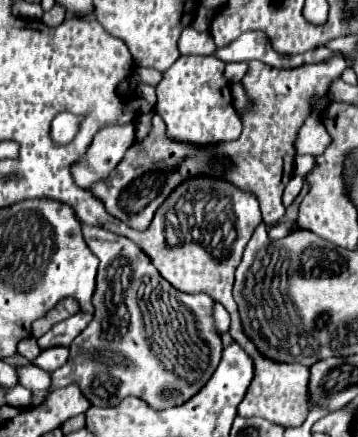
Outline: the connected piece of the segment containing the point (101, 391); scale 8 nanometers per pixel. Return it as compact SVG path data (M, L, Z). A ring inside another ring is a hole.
M82 223L82 235L90 251L100 259L94 295L96 311L88 329L80 333L76 341L72 341L68 363L51 374L50 392L75 383L88 397L88 401L98 407L116 405L128 395L146 401L154 409L166 409L186 403L186 399L194 397L211 378L222 357L222 341L214 327L214 299L206 293L187 294L172 287L172 295L194 311L200 337L208 343L212 351L204 379L191 384L184 383L184 379L176 379L176 375L164 373L164 365L160 363L160 359L156 359L156 355L152 355L144 331L142 313L140 307L136 307L136 287L140 287L140 265L144 265L144 259L148 259L148 255L142 253L142 249L130 239L116 235L104 227ZM92 355L98 355L98 359L94 359ZM110 357L122 357L122 361L114 361Z

